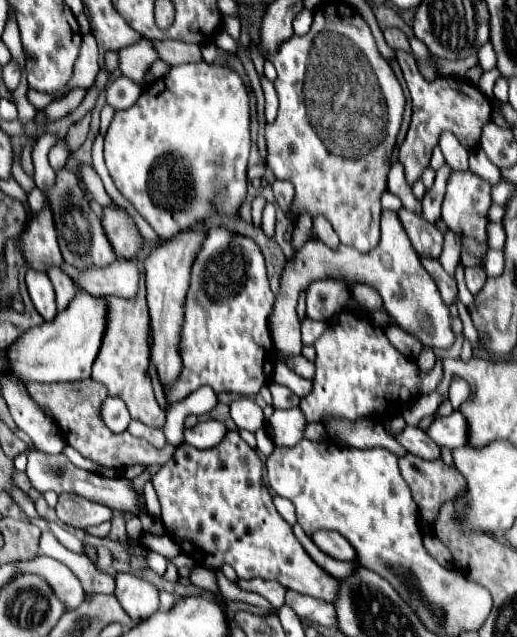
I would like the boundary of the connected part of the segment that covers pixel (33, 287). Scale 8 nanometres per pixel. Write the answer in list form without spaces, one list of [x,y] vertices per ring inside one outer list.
[[[28,268],[26,272],[26,286],[30,292],[30,298],[40,312],[40,316],[50,322],[56,316],[56,300],[54,300],[54,288],[46,272],[38,272],[34,268]]]

